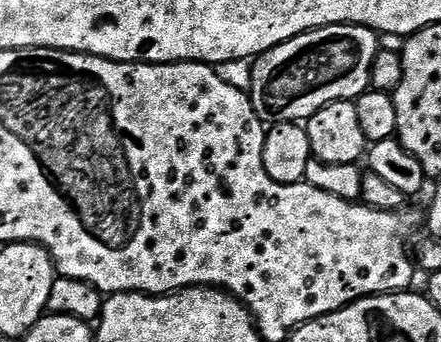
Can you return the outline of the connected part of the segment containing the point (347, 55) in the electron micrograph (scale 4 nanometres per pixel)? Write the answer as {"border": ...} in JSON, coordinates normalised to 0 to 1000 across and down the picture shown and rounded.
{"border":[[[803,67],[741,73],[687,96],[660,120],[642,120],[642,132],[596,155],[574,175],[569,287],[578,330],[601,365],[683,360],[698,354],[707,336],[723,330],[723,319],[732,319],[741,307],[766,301],[780,289],[805,295],[823,269],[839,263],[841,202],[850,190],[857,146],[857,94],[844,91],[839,79],[816,79]]]}

